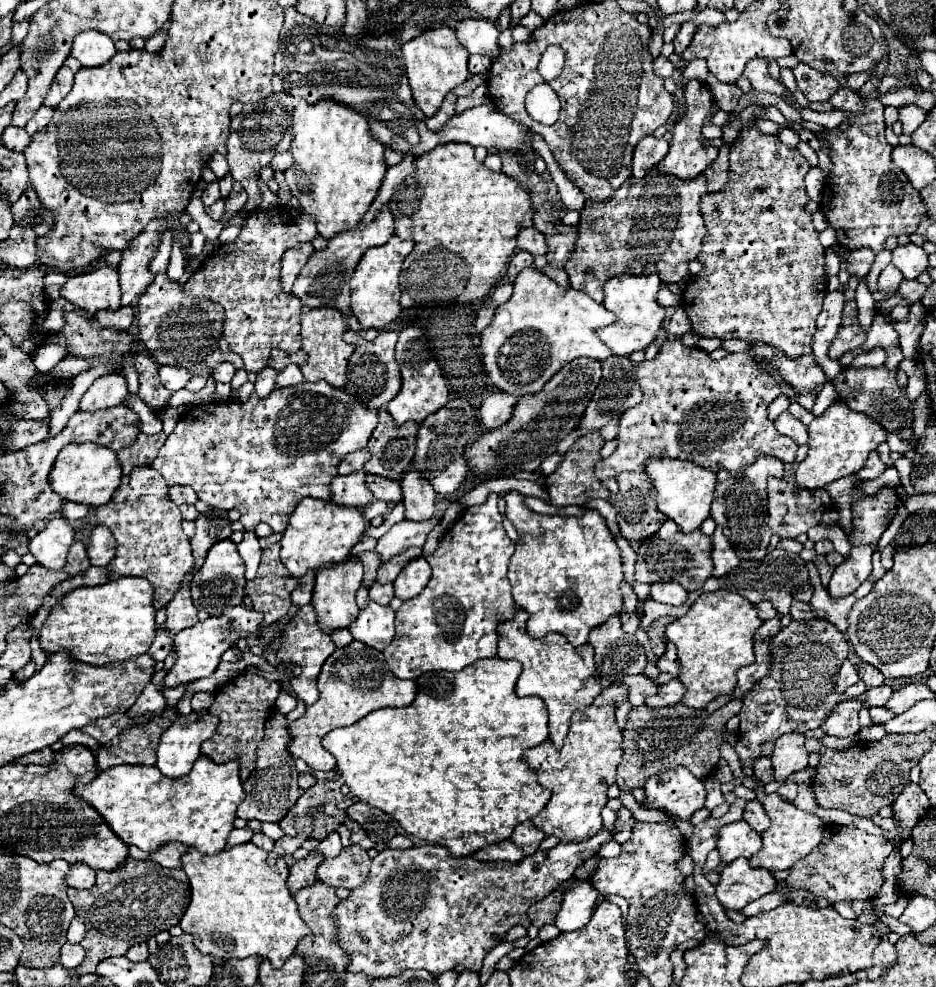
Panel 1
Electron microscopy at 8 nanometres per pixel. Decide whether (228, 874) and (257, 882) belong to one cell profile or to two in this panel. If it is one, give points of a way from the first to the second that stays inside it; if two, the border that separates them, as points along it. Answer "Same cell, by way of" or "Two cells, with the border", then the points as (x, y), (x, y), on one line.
Same cell, by way of (243, 875)

